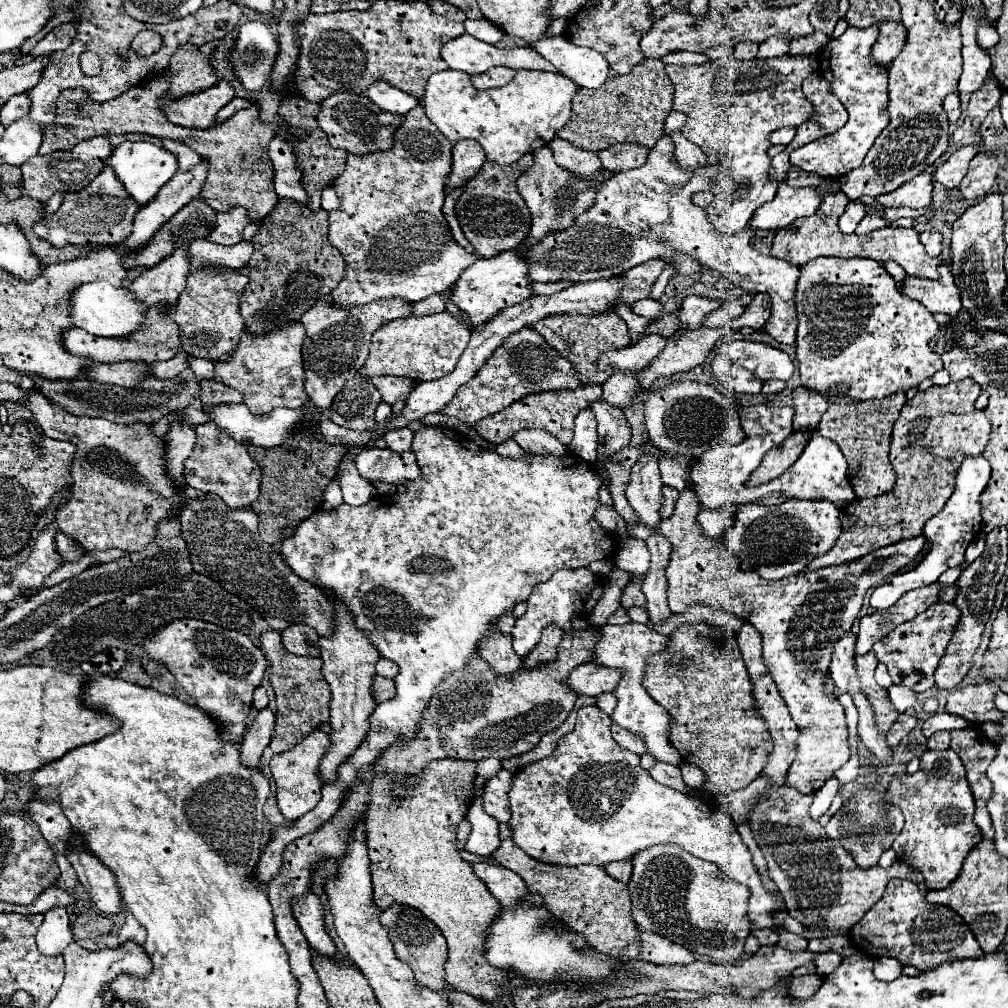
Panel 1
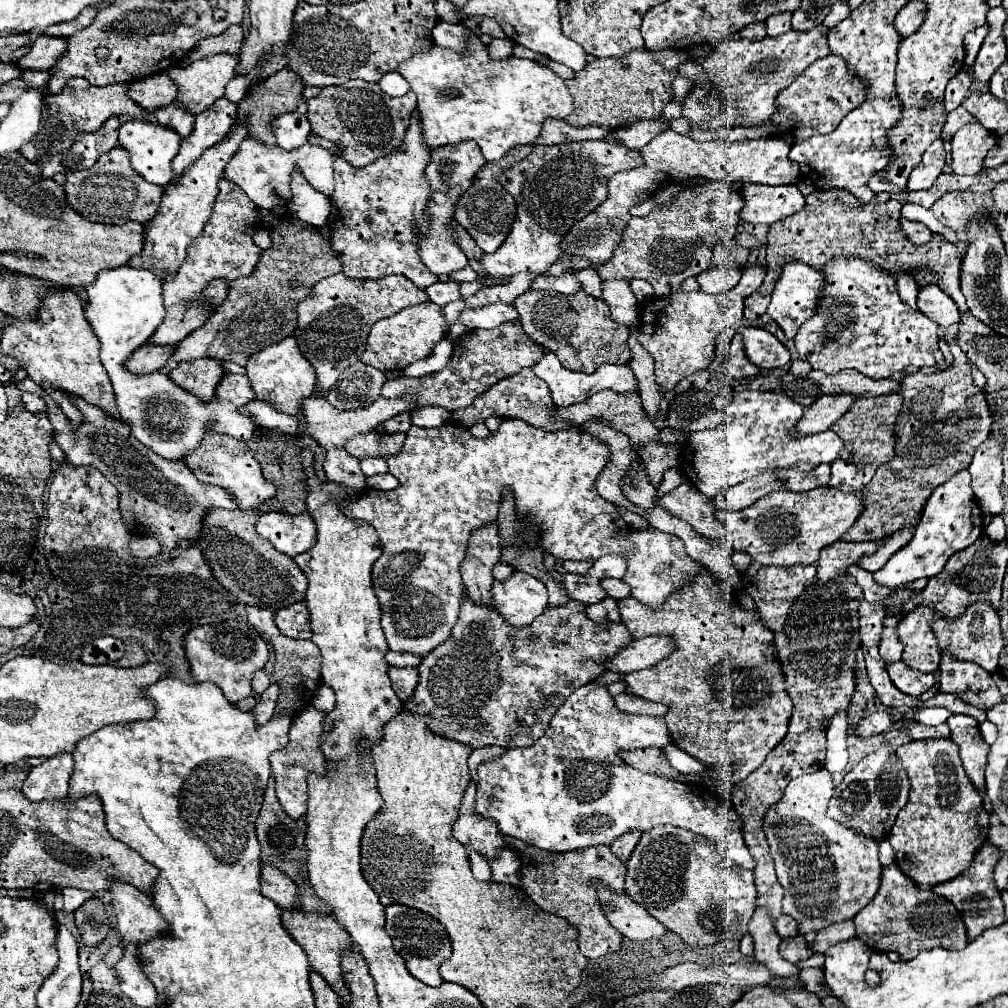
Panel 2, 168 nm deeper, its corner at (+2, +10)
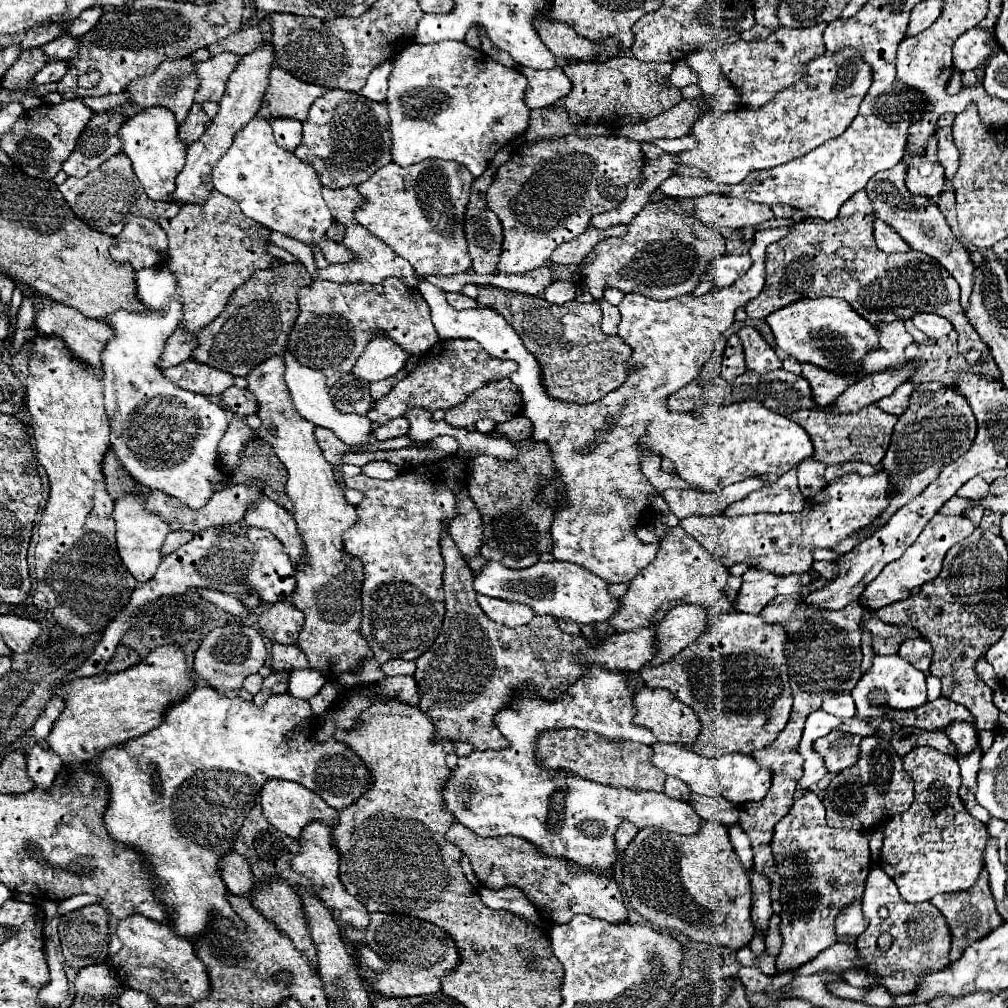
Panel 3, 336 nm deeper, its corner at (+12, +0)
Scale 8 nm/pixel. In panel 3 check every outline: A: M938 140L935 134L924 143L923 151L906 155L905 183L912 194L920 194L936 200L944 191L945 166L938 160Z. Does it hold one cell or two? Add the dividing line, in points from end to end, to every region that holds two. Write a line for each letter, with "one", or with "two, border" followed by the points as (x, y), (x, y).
A: one

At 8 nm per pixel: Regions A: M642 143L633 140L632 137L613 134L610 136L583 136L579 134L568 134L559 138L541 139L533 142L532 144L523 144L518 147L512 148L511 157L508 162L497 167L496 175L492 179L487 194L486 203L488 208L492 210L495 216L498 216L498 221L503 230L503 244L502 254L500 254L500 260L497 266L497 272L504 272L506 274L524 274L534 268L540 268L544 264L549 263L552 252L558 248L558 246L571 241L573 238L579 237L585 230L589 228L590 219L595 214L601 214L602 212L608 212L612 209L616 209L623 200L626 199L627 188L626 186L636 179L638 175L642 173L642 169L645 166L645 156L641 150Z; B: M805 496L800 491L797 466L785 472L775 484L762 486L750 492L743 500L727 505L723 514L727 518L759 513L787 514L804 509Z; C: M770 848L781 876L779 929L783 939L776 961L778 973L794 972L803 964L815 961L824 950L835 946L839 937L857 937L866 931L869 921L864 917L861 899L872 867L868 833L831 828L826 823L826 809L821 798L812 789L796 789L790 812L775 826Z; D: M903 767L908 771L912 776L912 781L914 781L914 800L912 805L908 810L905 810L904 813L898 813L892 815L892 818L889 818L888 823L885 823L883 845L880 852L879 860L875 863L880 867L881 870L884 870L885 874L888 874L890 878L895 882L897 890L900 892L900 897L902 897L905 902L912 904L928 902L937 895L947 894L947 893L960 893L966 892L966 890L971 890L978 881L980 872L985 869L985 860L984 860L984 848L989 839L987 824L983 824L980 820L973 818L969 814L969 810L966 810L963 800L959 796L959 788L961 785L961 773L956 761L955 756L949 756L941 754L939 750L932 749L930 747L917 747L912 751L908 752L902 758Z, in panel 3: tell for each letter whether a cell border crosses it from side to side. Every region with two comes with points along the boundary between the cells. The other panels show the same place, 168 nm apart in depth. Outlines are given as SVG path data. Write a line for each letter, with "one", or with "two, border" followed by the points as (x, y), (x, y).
A: one
B: one
C: two, border (860, 901), (855, 900), (848, 903), (835, 918), (834, 931), (838, 937)
D: one

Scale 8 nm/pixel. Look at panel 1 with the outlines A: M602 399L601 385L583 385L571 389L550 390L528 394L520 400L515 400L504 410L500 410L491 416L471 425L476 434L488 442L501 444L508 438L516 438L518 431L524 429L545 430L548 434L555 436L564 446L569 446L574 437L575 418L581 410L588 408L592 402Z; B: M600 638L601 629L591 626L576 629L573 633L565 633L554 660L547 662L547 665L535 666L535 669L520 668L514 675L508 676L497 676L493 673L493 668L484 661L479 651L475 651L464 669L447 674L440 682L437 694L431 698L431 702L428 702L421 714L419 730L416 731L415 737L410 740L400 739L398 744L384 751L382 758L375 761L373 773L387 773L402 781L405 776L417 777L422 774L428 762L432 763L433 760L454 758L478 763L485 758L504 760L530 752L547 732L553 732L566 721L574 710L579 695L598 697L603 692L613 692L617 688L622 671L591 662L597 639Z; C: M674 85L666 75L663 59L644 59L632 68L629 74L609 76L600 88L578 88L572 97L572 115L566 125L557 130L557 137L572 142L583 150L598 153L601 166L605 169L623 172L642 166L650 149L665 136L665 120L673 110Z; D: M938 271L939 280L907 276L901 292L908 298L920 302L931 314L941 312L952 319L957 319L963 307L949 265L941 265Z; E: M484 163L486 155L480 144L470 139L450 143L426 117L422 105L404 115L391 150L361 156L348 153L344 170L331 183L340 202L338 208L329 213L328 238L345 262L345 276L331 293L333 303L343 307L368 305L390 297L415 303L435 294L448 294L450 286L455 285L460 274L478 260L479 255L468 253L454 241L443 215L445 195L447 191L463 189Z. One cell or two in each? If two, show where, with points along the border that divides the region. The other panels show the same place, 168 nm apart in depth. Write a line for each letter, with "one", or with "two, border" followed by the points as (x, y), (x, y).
A: one
B: two, border (590, 662), (578, 665), (567, 676), (566, 682), (579, 694)
C: two, border (650, 148), (636, 142), (620, 142), (597, 152)
D: one
E: two, border (453, 144), (451, 147), (451, 168), (444, 179), (444, 189), (446, 191)

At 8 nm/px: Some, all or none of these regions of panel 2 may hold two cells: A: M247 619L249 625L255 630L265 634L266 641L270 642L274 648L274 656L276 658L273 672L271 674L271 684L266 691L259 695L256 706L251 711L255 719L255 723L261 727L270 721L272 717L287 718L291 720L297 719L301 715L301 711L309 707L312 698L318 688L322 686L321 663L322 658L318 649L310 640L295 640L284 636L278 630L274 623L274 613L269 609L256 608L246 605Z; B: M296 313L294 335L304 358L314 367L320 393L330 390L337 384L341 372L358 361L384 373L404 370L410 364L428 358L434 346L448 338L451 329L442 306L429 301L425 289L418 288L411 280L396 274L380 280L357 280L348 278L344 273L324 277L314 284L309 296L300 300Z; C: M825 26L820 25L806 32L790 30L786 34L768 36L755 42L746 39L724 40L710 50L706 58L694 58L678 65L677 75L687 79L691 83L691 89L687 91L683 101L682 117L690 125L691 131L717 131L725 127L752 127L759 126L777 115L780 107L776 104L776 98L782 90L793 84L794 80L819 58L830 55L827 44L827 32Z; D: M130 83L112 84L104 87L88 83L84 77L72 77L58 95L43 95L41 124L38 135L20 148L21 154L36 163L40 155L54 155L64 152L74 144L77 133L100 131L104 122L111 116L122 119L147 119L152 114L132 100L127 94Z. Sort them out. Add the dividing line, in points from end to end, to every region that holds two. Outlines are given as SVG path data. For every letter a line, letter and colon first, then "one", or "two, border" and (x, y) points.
A: two, border (272, 682), (278, 687), (273, 716)
B: two, border (428, 301), (407, 305), (387, 317), (378, 319), (367, 333), (360, 360)
C: one
D: one

